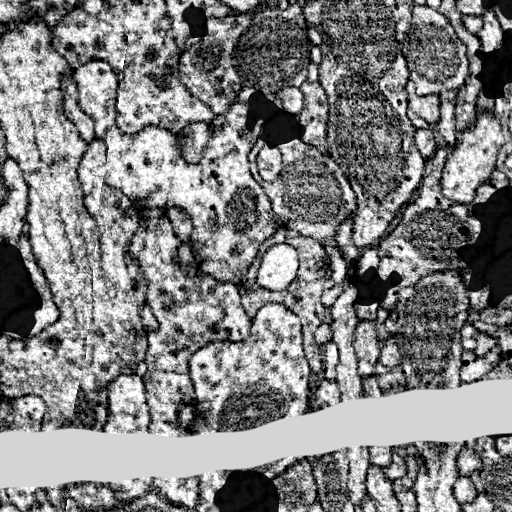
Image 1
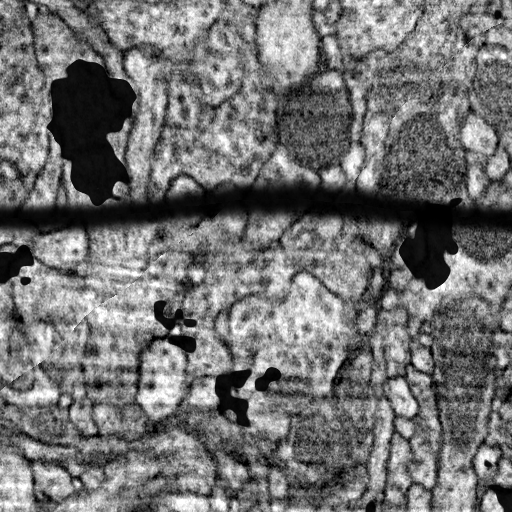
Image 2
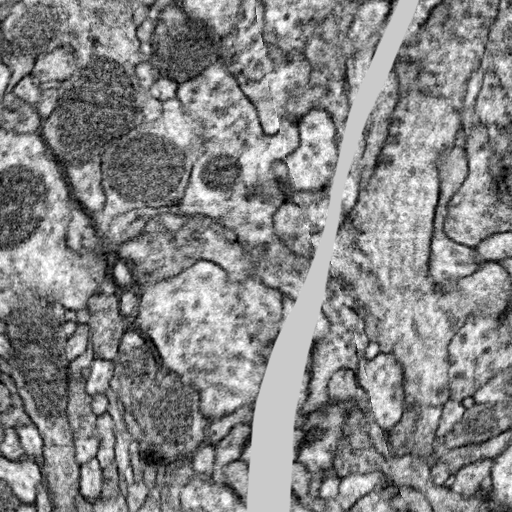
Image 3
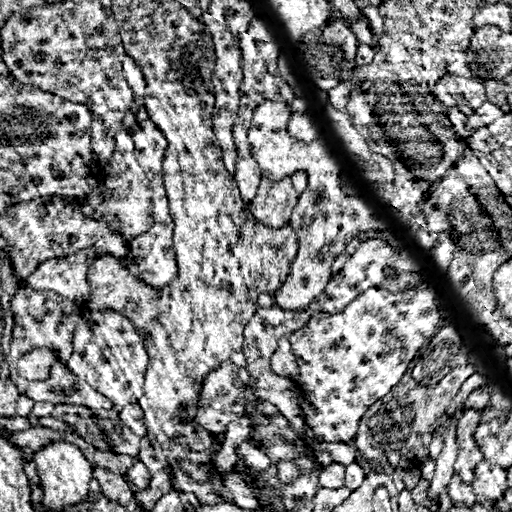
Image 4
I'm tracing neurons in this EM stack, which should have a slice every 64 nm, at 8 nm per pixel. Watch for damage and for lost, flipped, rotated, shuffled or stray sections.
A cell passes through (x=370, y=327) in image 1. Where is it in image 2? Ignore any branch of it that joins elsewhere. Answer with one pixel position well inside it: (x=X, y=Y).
(x=392, y=326)

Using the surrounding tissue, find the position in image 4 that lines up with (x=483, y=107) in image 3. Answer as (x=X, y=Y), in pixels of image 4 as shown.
(x=122, y=96)

